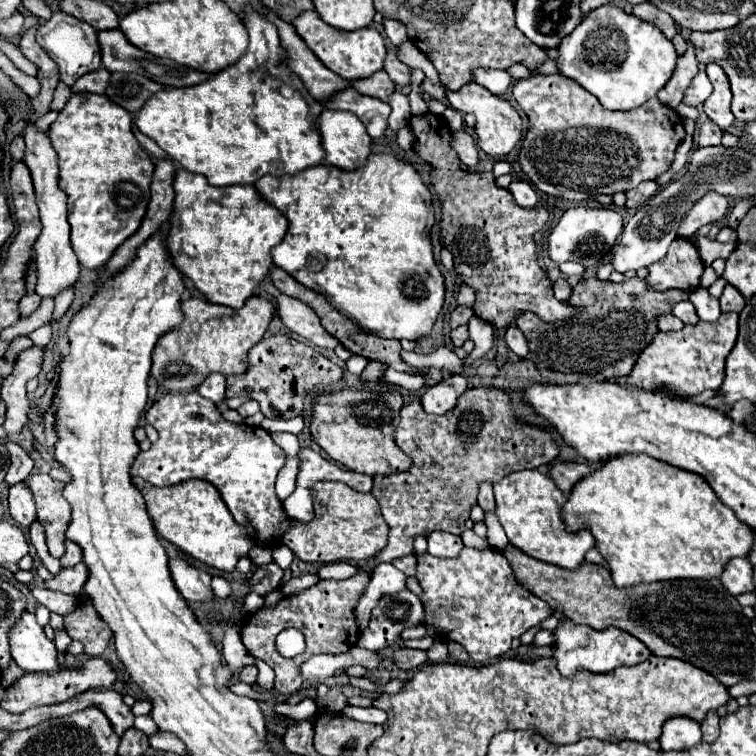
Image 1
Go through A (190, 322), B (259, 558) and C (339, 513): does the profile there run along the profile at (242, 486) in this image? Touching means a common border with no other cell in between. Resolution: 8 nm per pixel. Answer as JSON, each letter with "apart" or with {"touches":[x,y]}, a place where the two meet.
{"A":{"touches":[180,391]},"B":{"touches":[261,545]},"C":{"touches":[285,532]}}

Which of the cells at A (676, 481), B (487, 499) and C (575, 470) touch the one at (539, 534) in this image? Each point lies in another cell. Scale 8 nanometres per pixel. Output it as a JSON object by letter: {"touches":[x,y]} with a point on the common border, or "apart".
{"A":{"touches":[578,530]},"B":{"touches":[493,497]},"C":{"touches":[555,485]}}

